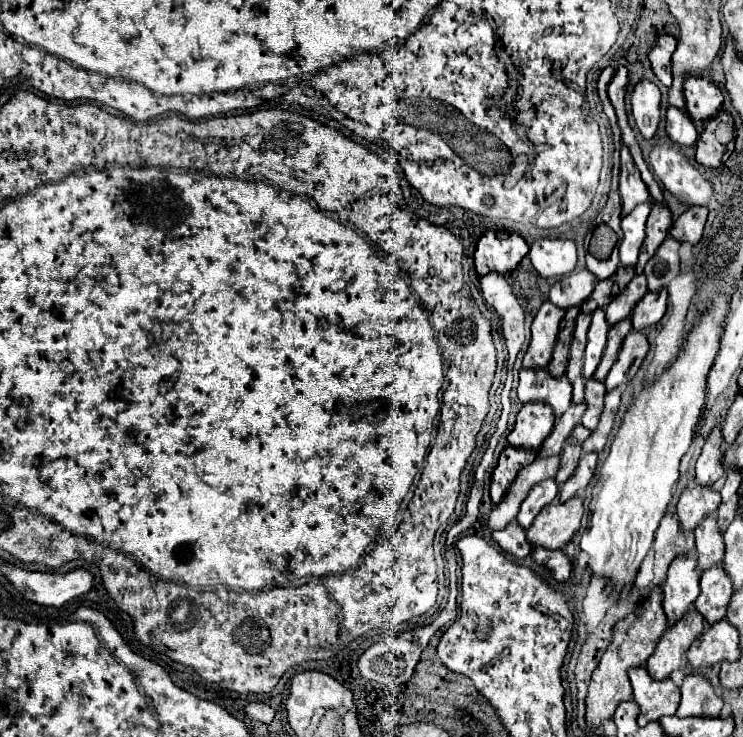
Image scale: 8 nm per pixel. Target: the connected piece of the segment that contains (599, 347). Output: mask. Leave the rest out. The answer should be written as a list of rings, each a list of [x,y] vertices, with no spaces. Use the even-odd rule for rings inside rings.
[[[594,311],[592,325],[588,331],[588,345],[586,345],[586,357],[584,357],[584,379],[590,379],[602,359],[606,341],[608,341],[608,323],[604,319],[604,311]]]

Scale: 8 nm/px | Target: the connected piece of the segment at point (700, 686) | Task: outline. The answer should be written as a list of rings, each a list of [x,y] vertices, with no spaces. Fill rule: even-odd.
[[[686,675],[682,687],[682,701],[678,707],[678,717],[720,717],[722,699],[716,695],[714,687],[702,675]]]

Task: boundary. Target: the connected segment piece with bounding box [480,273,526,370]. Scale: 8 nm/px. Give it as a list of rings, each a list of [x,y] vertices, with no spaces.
[[[488,273],[480,277],[480,287],[486,303],[498,313],[502,321],[502,333],[508,350],[507,367],[512,370],[525,342],[524,310],[516,301],[512,287],[500,273]]]

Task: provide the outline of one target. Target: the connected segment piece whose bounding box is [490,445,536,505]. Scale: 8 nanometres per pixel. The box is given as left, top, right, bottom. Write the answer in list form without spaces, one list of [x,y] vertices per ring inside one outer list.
[[[510,445],[500,453],[498,467],[492,473],[492,489],[490,489],[490,493],[492,493],[492,505],[498,505],[506,497],[506,493],[508,493],[510,485],[514,483],[518,471],[522,467],[526,467],[528,463],[532,463],[534,459],[536,459],[536,453],[516,451]]]

